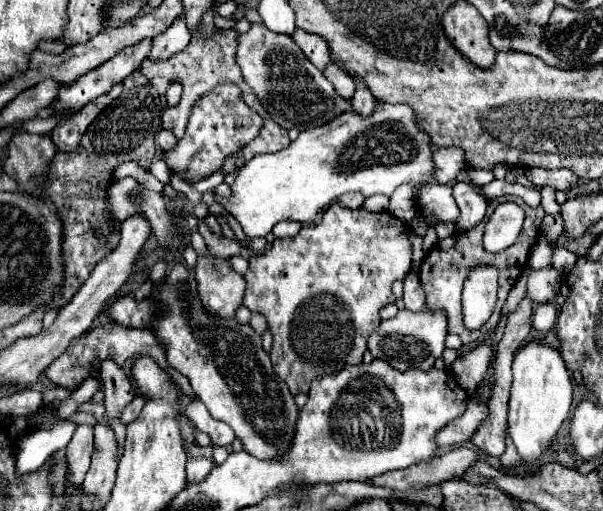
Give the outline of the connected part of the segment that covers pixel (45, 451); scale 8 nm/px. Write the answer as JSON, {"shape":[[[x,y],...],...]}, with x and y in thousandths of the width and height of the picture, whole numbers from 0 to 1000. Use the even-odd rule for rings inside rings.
{"shape":[[[100,824],[80,843],[43,843],[27,879],[27,937],[66,922],[86,886],[109,879],[123,840],[126,828]]]}

